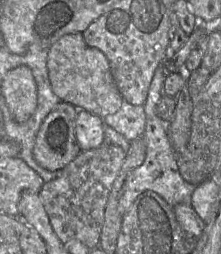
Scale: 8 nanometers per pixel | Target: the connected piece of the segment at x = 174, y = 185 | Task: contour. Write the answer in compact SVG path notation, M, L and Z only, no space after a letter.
M161 62L155 70L149 85L148 96L143 104L146 121L145 130L141 137L146 144L146 157L144 162L134 168L128 175L124 190L118 202L119 212L123 214L132 206L135 199L147 190L157 193L171 206L179 203L191 205L191 197L196 185L188 183L181 176L176 161L176 153L165 130L164 119L156 113L157 104L163 95L163 83L168 74L165 65Z

